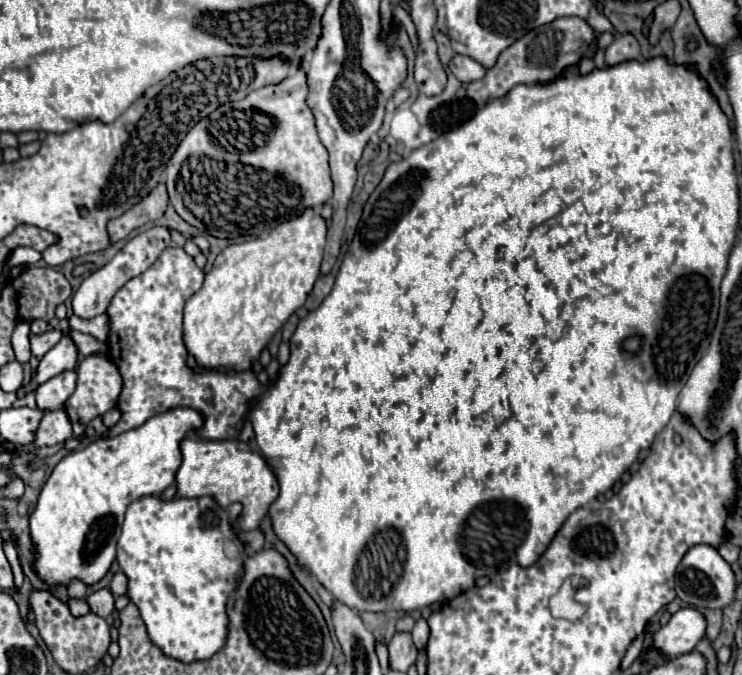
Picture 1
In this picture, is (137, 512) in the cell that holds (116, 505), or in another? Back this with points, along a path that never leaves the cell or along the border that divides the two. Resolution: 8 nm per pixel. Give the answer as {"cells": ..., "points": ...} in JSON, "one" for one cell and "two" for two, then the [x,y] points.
{"cells":"two","points":[[116,563],[117,544],[128,505],[131,505],[134,501],[139,501],[142,497],[160,496]]}

